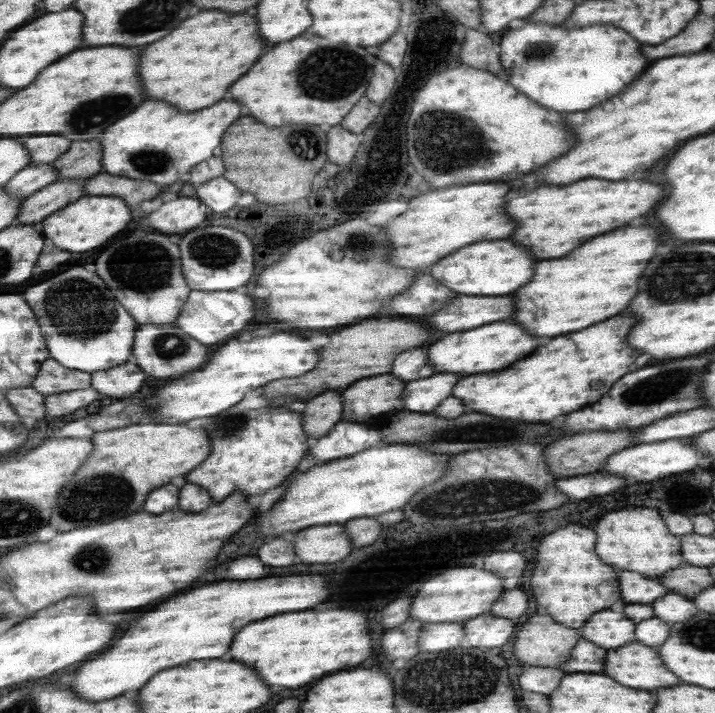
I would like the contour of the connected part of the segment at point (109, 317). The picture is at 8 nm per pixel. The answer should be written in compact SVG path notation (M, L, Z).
M74 266L50 280L30 286L24 296L36 312L50 356L58 358L62 366L96 372L108 370L128 360L134 334L141 324L118 302L104 279L98 278L94 272L88 272L82 266Z

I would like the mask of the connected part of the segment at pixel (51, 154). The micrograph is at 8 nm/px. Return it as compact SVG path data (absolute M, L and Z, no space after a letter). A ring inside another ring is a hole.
M56 135L21 137L20 141L30 150L30 165L52 164L66 153L72 142L69 138Z

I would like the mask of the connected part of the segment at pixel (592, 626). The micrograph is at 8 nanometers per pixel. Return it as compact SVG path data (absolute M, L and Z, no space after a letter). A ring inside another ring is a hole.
M602 610L582 626L581 639L605 649L617 649L636 641L637 624L620 612Z

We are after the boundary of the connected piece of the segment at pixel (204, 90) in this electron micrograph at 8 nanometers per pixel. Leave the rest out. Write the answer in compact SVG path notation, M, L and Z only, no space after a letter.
M204 10L188 18L174 34L168 34L164 40L140 52L142 66L138 66L138 74L142 74L144 100L156 98L184 112L196 112L216 104L224 98L226 88L236 82L238 76L244 76L266 48L256 28L256 20L246 14Z

